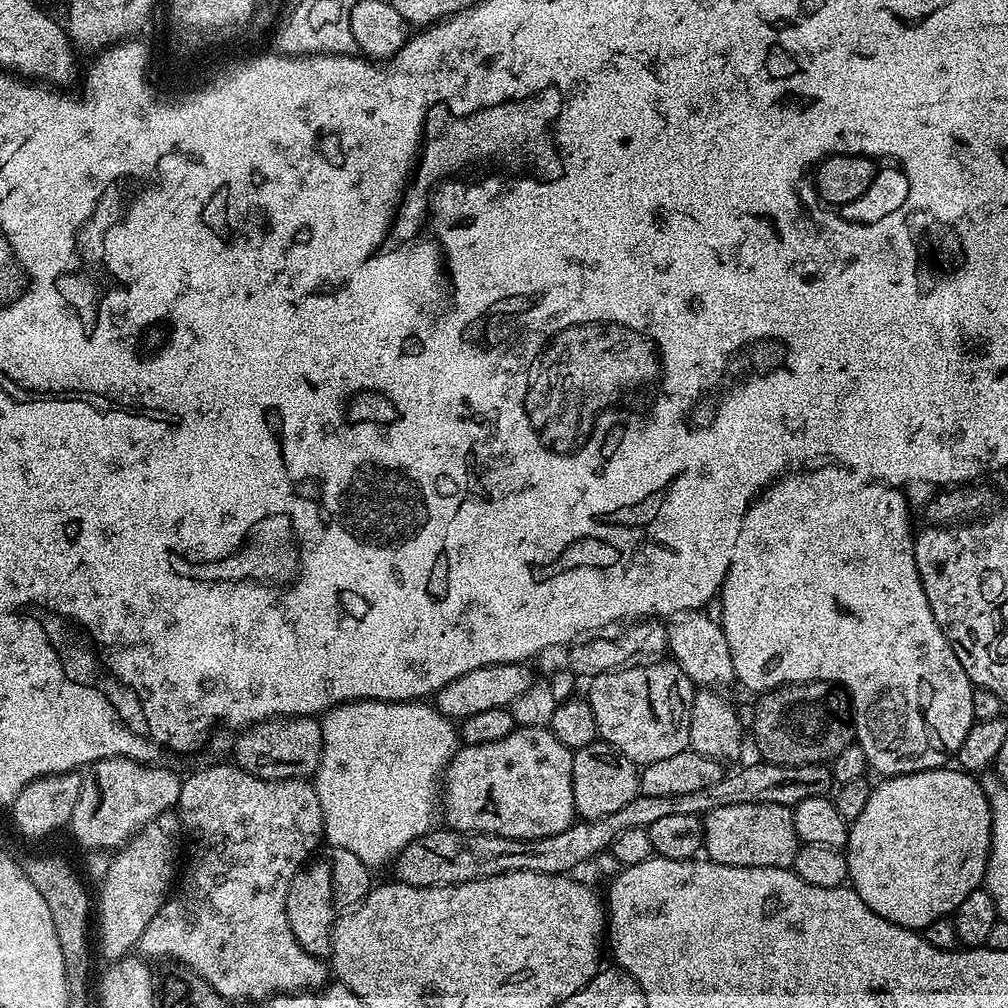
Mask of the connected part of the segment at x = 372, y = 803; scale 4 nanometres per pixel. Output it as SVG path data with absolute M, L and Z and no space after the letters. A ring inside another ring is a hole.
M351 700L348 704L337 704L335 708L329 708L323 713L320 720L322 730L322 758L320 765L314 773L314 787L318 794L318 802L322 806L322 818L324 819L324 840L332 848L350 850L350 854L356 855L369 870L377 870L384 863L395 861L400 852L410 843L433 831L435 820L438 820L438 801L442 796L442 777L444 769L452 760L458 747L458 728L453 721L428 702L415 700L399 700L398 702L382 702L381 700Z

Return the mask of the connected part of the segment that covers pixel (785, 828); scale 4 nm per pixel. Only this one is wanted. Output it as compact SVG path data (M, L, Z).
M739 804L718 806L702 818L703 851L707 859L726 866L755 868L792 868L801 840L794 830L792 808L786 804Z

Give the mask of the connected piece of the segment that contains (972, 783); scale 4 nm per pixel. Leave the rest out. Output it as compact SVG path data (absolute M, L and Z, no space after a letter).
M956 766L931 768L930 770L911 772L901 776L890 776L881 779L879 782L880 785L877 786L876 784L871 789L866 806L862 806L861 813L858 814L856 820L851 821L848 829L846 855L848 857L850 887L862 898L862 902L866 902L866 906L870 906L870 910L874 910L874 914L878 914L903 928L923 930L930 926L930 922L951 917L956 908L962 906L962 902L966 897L974 889L983 885L986 866L988 865L988 855L992 849L992 811L990 810L990 802L984 792L983 783L973 773L965 772Z

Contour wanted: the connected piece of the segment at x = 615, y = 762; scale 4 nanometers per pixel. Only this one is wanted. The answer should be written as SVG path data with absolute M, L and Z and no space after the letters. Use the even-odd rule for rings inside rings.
M597 740L590 746L577 749L573 753L571 766L571 784L574 786L577 815L585 821L597 820L622 809L627 802L639 795L639 773L632 760L604 741Z

